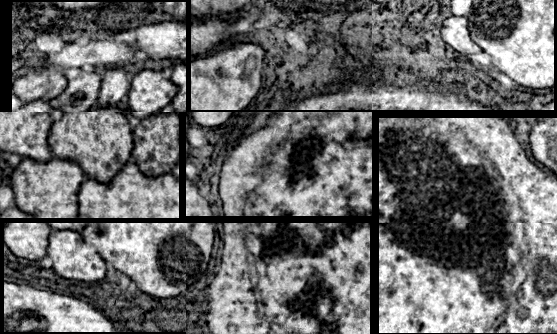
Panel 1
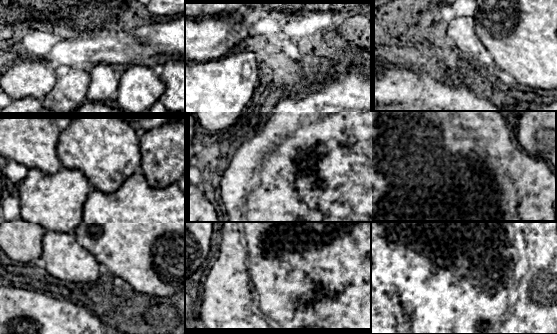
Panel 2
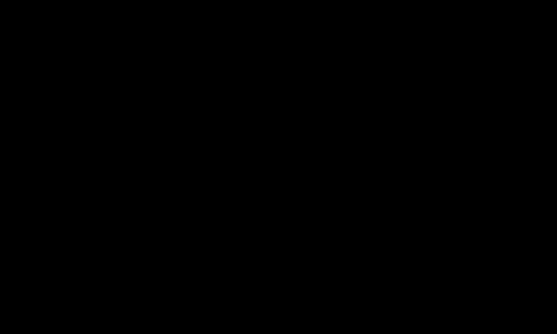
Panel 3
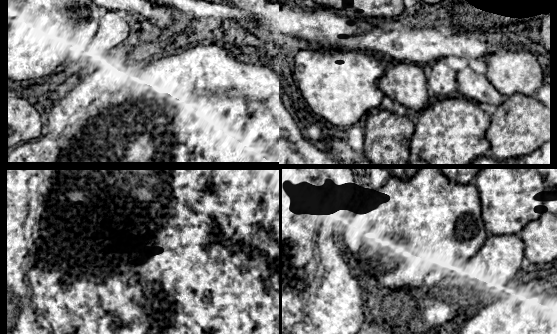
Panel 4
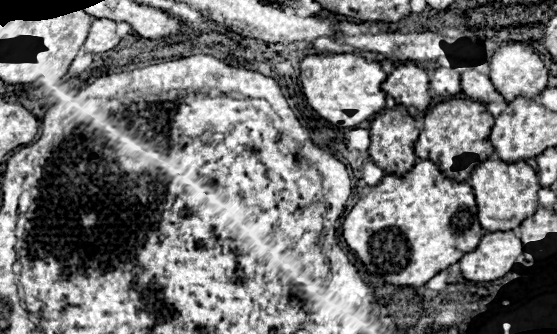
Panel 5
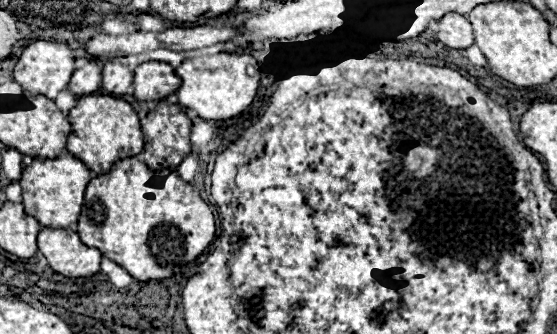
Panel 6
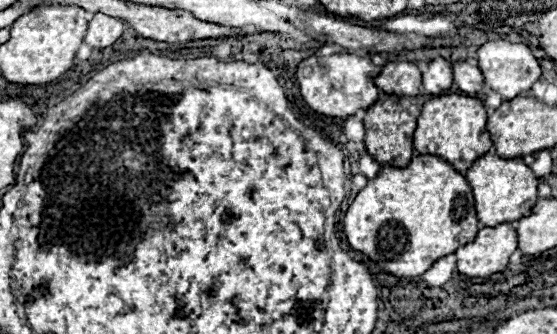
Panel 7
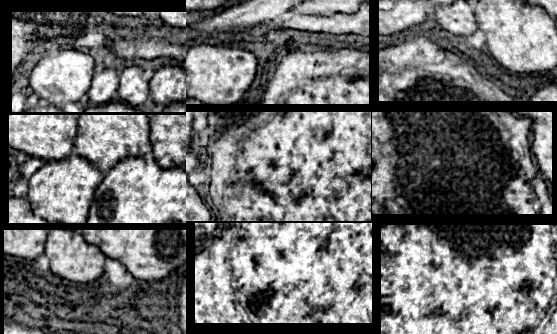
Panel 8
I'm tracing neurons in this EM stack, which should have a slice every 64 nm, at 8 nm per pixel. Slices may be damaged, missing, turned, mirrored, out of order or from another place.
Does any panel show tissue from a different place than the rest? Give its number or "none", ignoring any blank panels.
none

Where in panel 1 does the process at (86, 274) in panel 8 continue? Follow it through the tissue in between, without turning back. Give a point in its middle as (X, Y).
(74, 259)

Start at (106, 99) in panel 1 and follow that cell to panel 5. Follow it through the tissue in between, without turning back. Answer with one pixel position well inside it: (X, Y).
(446, 83)

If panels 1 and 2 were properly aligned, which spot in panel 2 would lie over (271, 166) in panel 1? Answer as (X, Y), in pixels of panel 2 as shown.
(275, 170)

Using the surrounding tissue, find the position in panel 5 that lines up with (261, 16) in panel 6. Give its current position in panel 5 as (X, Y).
(298, 19)

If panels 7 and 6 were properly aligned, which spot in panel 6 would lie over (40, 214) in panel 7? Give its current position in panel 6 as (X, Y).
(516, 214)

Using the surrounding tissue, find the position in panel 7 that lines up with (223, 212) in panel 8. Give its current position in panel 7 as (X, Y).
(332, 214)

